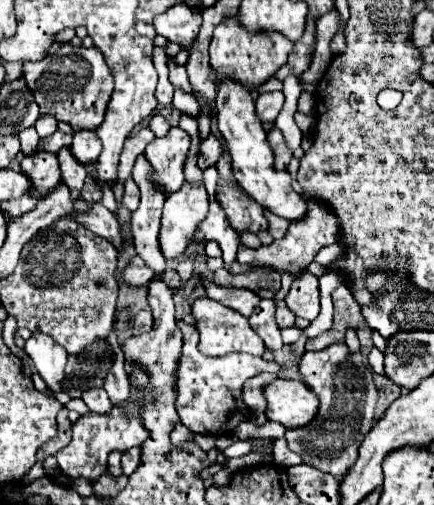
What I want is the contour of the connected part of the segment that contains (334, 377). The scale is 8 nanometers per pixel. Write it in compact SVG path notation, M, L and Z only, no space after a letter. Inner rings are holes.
M338 342L324 350L306 352L300 362L300 374L302 374L302 380L308 384L308 388L314 394L318 394L320 414L316 416L316 422L310 422L310 426L304 426L300 430L286 430L288 446L296 454L300 454L306 464L312 464L328 474L334 474L340 480L346 474L348 466L352 466L352 462L356 462L358 446L364 440L364 436L370 432L370 428L374 426L374 408L378 402L378 392L372 382L372 372L364 366L362 352L350 352L346 342Z

